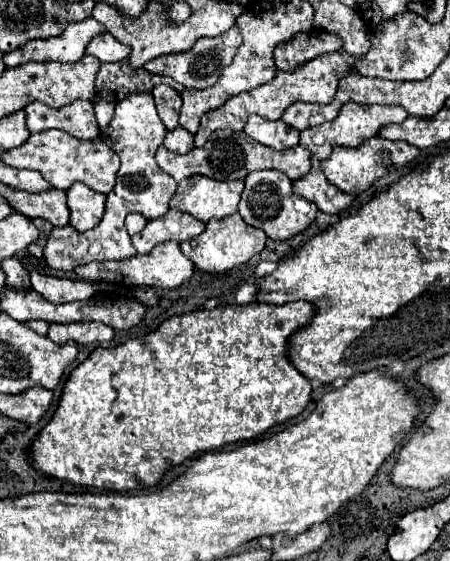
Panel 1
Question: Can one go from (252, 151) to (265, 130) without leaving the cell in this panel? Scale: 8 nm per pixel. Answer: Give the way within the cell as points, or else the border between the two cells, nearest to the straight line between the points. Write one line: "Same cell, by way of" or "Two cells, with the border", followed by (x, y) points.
Two cells, with the border (243, 131), (252, 140), (257, 140), (260, 144), (275, 148), (276, 150), (287, 150), (299, 145)

